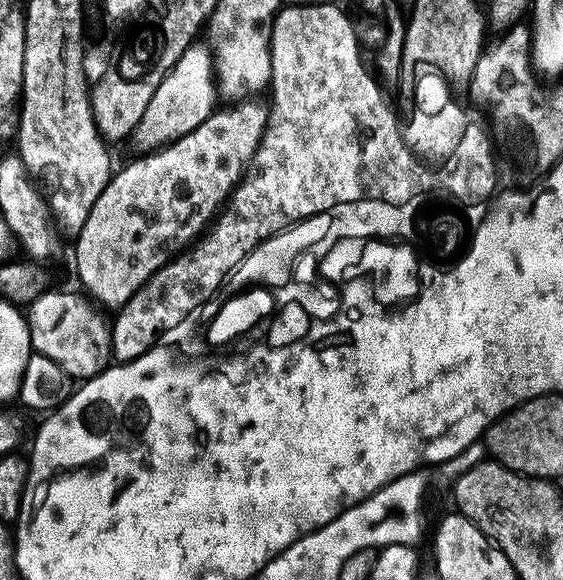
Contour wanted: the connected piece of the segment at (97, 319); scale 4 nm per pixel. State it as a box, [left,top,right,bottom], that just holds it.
[25,291,112,382]

